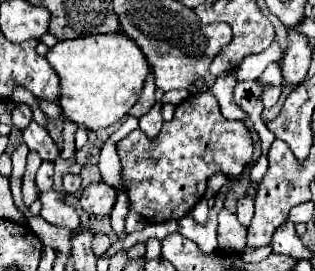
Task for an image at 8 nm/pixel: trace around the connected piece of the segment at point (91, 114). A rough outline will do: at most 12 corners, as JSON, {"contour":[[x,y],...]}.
{"contour":[[125,34],[45,58],[61,114],[85,130],[127,116],[149,74]]}

